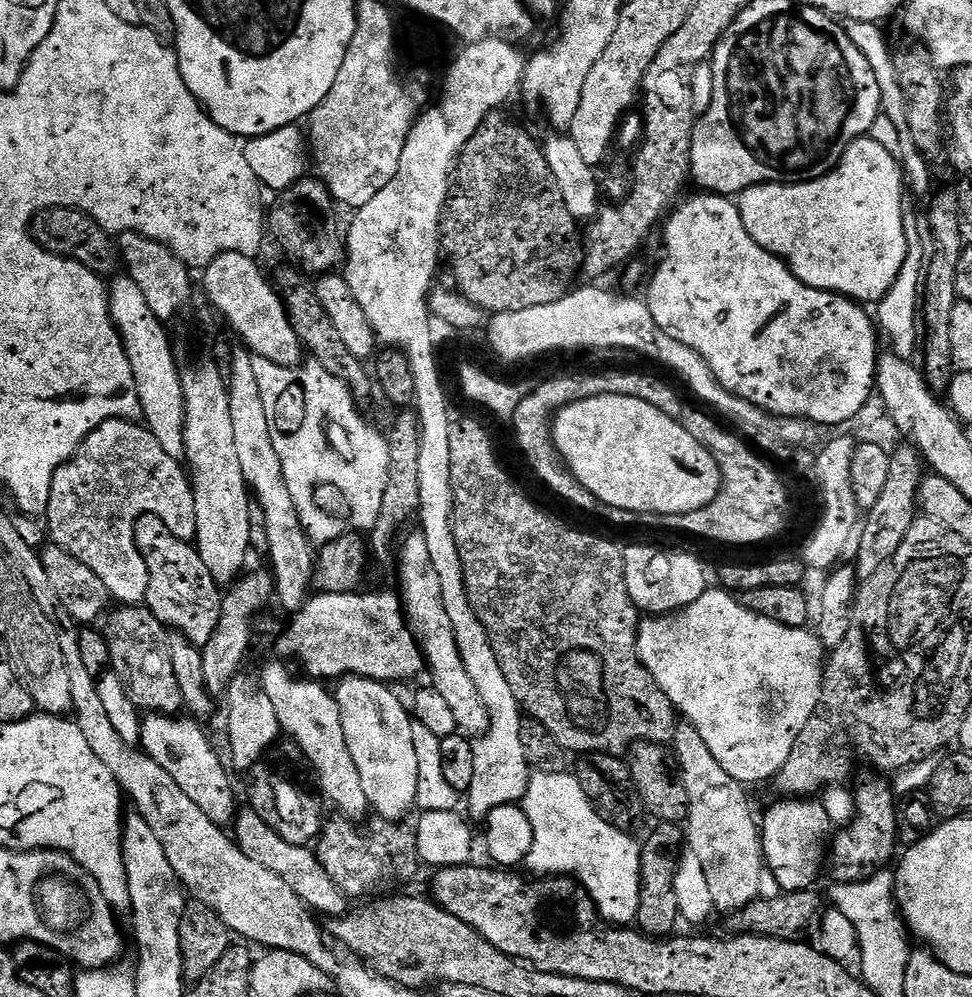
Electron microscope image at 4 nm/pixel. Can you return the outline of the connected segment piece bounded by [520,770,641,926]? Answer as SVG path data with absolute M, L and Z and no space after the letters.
M567 771L537 772L530 777L526 794L521 801L521 807L530 819L534 830L534 842L530 846L530 854L526 854L523 867L533 877L541 876L571 876L579 880L584 889L592 896L601 917L609 924L628 926L637 919L639 914L640 894L640 851L641 845L628 837L629 833L622 828L615 828L596 813L596 807L586 798L586 790L576 781L575 775Z

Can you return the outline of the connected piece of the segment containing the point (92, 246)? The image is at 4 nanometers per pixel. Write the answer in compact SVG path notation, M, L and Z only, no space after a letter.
M44 208L32 219L30 231L38 246L44 247L50 254L76 260L101 278L112 278L117 275L117 245L103 223L87 211L78 208Z

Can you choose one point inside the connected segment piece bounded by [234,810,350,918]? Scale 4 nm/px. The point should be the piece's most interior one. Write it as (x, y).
(297, 864)

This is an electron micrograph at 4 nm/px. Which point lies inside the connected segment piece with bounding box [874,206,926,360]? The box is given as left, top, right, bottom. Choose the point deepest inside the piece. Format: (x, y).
(896, 314)

